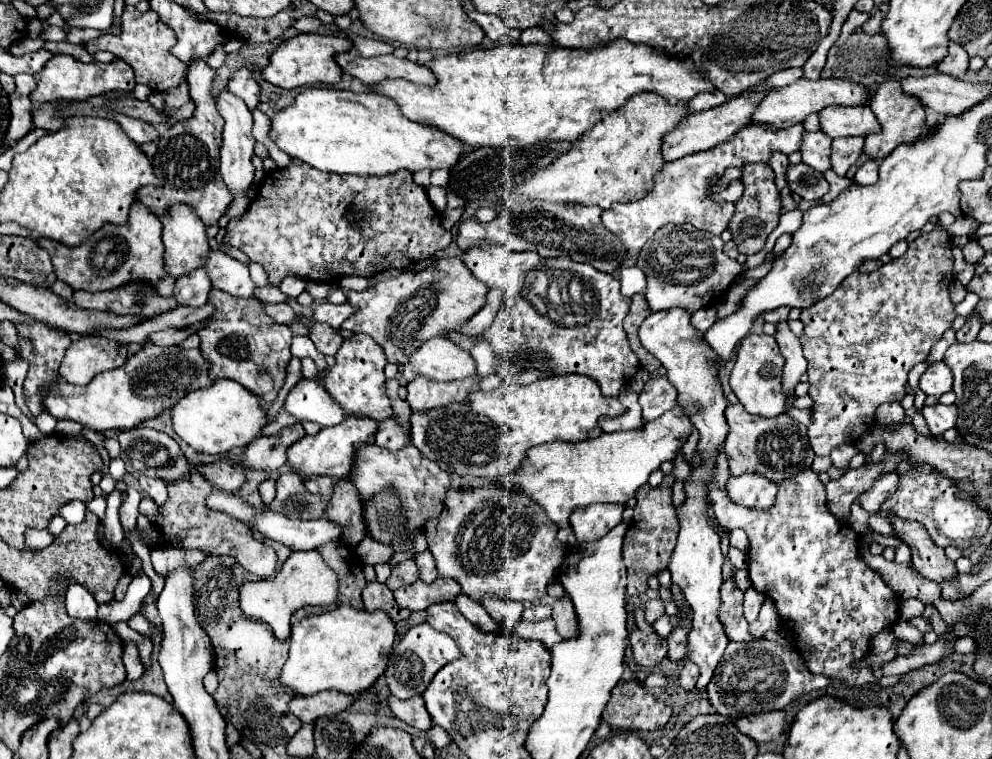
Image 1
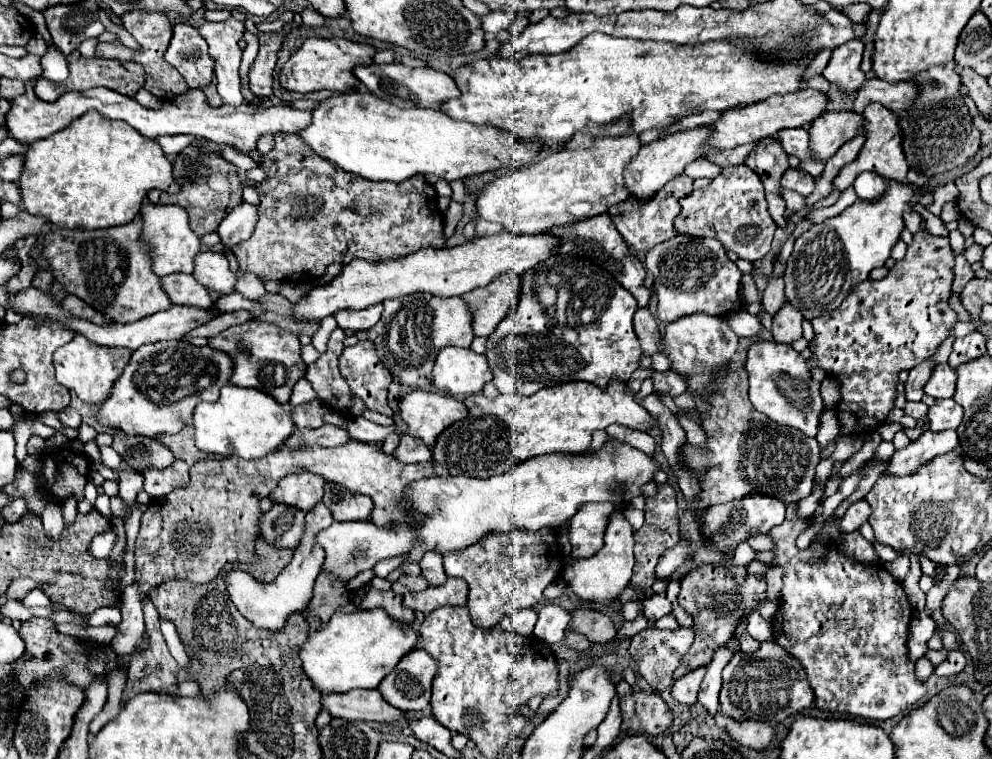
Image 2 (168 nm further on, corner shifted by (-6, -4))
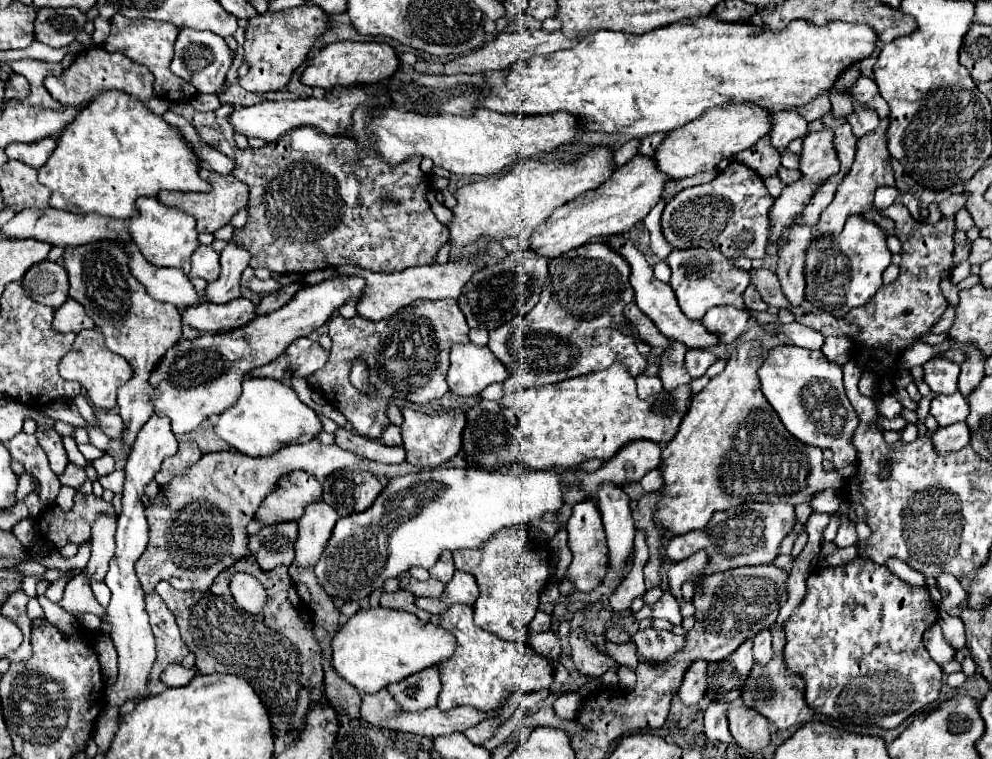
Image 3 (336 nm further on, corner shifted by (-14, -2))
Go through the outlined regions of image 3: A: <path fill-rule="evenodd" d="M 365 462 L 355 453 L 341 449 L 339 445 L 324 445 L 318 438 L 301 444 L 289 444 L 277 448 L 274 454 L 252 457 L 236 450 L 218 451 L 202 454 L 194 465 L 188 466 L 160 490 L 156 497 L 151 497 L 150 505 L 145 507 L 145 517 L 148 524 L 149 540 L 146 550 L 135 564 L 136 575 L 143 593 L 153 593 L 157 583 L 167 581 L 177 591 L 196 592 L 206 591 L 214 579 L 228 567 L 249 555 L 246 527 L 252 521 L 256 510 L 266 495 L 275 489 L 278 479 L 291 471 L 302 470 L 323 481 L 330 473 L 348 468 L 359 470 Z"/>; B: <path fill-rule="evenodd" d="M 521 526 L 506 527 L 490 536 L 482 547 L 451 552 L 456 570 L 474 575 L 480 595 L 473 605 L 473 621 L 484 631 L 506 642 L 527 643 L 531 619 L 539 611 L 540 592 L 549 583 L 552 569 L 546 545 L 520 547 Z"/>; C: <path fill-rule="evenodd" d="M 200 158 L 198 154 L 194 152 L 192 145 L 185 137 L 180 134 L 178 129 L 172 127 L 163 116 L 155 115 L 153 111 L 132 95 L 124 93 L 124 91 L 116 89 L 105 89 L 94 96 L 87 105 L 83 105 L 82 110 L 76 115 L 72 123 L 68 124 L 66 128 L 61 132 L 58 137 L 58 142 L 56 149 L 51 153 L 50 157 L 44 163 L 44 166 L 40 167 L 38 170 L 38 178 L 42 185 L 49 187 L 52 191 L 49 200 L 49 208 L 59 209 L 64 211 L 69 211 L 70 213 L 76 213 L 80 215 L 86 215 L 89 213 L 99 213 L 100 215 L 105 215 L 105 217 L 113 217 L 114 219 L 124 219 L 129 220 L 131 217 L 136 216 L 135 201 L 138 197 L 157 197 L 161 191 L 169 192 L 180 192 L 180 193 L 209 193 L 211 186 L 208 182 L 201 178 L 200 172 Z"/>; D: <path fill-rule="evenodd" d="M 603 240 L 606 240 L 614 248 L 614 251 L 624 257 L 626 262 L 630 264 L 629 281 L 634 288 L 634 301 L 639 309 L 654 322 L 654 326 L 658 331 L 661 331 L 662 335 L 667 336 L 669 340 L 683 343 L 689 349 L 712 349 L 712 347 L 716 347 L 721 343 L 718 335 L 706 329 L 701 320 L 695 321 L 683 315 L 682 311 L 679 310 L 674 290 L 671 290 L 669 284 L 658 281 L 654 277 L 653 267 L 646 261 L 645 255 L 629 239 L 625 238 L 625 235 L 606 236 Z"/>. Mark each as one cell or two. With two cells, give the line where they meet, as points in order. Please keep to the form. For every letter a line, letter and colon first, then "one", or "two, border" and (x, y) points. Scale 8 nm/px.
A: one
B: one
C: one
D: one

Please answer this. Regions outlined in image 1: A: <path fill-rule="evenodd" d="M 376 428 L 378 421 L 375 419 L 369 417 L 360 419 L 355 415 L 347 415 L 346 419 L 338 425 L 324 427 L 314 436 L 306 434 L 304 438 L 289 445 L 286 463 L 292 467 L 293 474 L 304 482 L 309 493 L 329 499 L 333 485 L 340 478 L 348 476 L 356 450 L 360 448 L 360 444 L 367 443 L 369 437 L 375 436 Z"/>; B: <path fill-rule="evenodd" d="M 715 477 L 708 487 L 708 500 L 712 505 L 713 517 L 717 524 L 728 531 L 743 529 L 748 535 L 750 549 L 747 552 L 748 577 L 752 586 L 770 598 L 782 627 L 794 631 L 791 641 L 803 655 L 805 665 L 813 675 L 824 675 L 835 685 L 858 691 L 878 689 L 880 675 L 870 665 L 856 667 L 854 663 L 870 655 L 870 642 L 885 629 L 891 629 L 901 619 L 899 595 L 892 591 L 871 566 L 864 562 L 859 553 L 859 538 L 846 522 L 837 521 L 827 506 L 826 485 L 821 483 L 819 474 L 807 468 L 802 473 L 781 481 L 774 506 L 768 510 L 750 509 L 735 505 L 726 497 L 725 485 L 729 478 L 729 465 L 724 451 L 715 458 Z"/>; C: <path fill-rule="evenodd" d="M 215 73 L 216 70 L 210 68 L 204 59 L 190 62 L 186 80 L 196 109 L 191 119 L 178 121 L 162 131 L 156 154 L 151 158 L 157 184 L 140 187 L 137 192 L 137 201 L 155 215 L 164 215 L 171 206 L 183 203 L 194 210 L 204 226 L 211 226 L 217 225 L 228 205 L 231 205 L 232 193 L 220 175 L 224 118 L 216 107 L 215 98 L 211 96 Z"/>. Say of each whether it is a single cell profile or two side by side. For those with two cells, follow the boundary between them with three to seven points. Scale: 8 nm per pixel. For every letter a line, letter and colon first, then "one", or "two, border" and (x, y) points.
A: two, border (338, 479), (321, 475), (309, 477), (304, 482)
B: one
C: one

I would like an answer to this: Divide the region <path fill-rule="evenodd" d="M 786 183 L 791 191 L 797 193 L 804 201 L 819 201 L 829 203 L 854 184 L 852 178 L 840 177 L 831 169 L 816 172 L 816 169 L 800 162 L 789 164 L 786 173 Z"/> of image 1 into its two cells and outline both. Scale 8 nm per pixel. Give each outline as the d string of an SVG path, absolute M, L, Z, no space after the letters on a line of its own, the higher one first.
M800 162L789 164L786 173L786 183L791 191L797 193L804 201L821 202L829 189L828 181L822 176L822 172Z
M831 169L822 172L822 176L828 181L828 185L830 185L830 189L828 193L822 197L821 202L829 203L830 201L834 201L838 195L847 189L850 185L854 184L852 178L847 178L846 176L840 177L834 173Z

